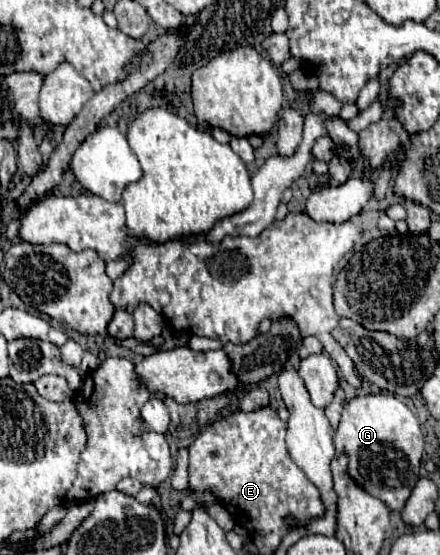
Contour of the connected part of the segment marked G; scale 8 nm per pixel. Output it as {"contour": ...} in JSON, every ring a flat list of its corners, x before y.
{"contour":[[367,394,347,400,337,434,333,436,337,454,349,454,349,474,369,494,387,504,389,510,401,510,419,480,423,434,415,414,391,394]]}

